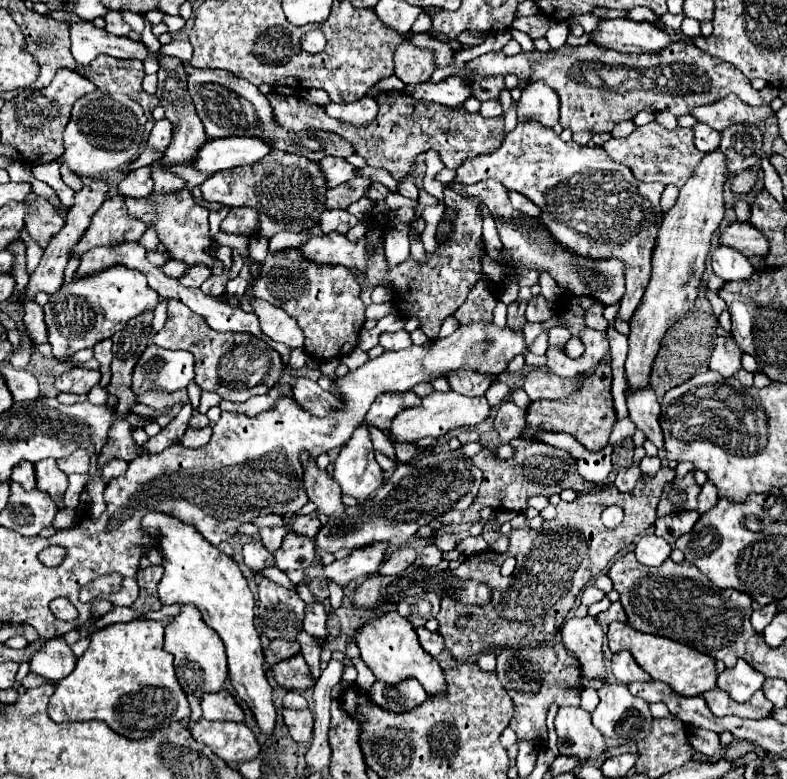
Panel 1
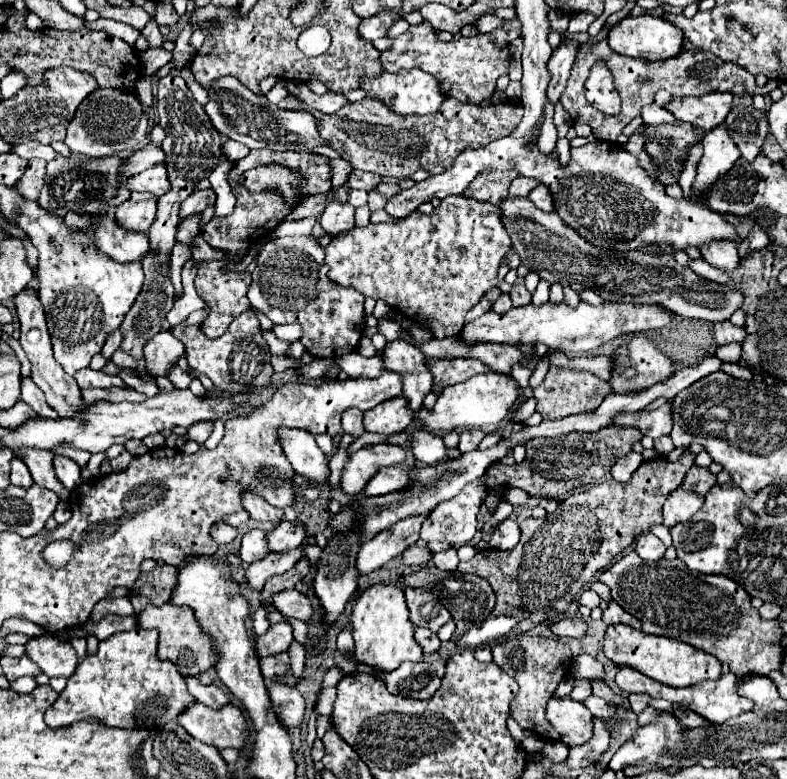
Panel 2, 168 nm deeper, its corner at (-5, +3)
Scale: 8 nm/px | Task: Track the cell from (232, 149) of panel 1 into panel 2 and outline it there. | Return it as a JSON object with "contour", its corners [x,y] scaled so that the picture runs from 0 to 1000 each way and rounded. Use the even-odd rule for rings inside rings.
{"contour":[[[288,180],[288,182],[283,185],[283,200],[286,200],[294,211],[304,208],[304,205],[311,203],[316,195],[319,195],[319,193],[311,190],[311,185],[301,185],[299,180]]]}

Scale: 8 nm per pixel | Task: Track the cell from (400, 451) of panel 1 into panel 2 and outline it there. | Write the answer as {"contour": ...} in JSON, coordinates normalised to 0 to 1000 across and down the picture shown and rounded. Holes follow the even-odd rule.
{"contour":[[[479,570],[479,573],[459,575],[446,583],[446,591],[441,593],[441,598],[436,603],[433,626],[441,634],[456,634],[461,629],[464,619],[479,606],[479,601],[512,596],[515,591],[517,591],[517,583],[510,573]]]}

